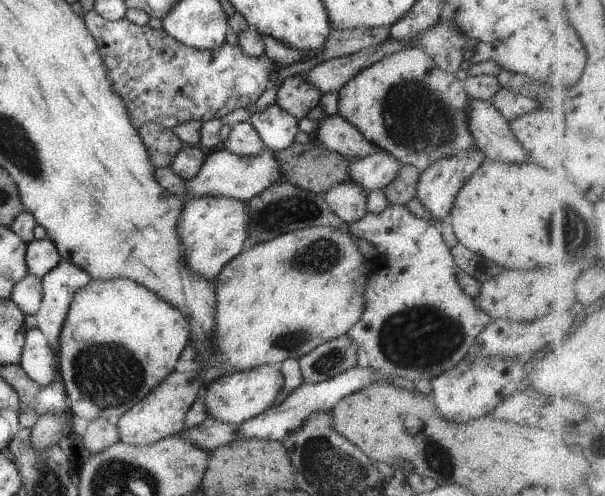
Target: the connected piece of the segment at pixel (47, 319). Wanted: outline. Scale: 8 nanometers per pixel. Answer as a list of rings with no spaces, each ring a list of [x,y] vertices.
[[[60,262],[51,269],[42,282],[42,303],[36,313],[38,329],[46,335],[50,347],[58,354],[60,333],[68,315],[72,297],[78,289],[86,287],[92,278],[86,271],[70,262]]]

